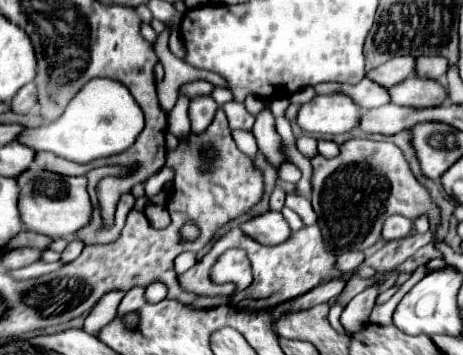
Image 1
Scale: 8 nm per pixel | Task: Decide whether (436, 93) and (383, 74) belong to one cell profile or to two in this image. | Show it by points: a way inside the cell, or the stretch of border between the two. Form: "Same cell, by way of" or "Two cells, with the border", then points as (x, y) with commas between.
Two cells, with the border (388, 88), (401, 84), (403, 81), (406, 81), (409, 77), (412, 77), (416, 74)

